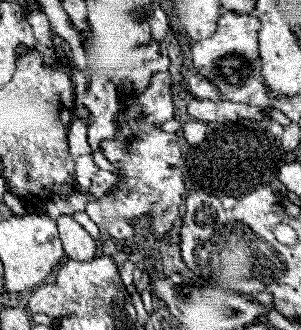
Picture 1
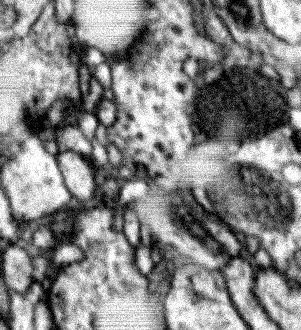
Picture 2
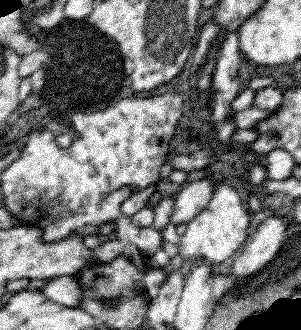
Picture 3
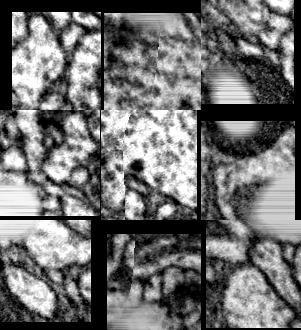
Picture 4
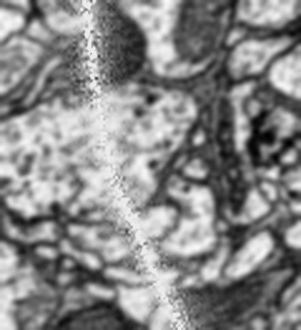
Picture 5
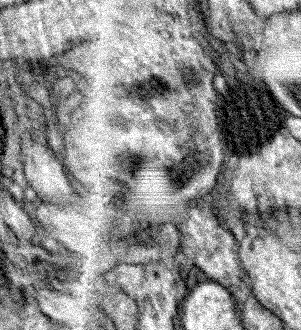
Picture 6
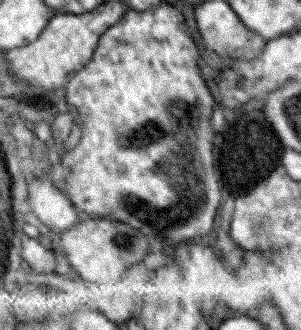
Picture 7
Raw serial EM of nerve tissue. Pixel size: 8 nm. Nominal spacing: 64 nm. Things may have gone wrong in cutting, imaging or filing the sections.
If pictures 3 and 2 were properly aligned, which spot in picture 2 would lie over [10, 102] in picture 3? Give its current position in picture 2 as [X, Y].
[247, 35]

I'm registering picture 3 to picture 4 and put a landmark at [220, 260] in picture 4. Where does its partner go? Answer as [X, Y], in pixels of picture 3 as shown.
[239, 71]

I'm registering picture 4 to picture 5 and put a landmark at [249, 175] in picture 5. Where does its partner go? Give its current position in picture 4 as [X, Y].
[144, 275]

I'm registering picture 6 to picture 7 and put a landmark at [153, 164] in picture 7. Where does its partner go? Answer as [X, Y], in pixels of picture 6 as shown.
[158, 119]

